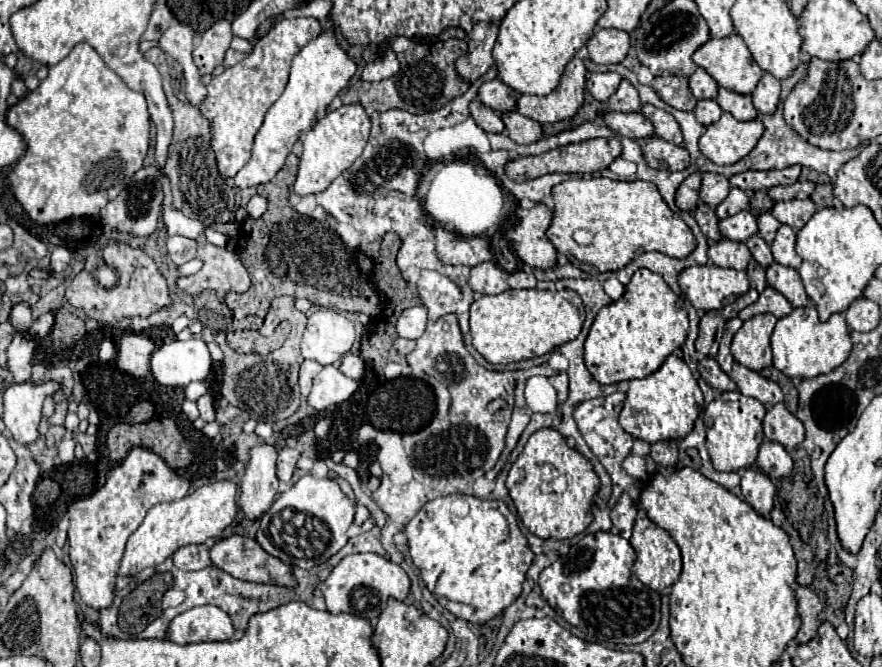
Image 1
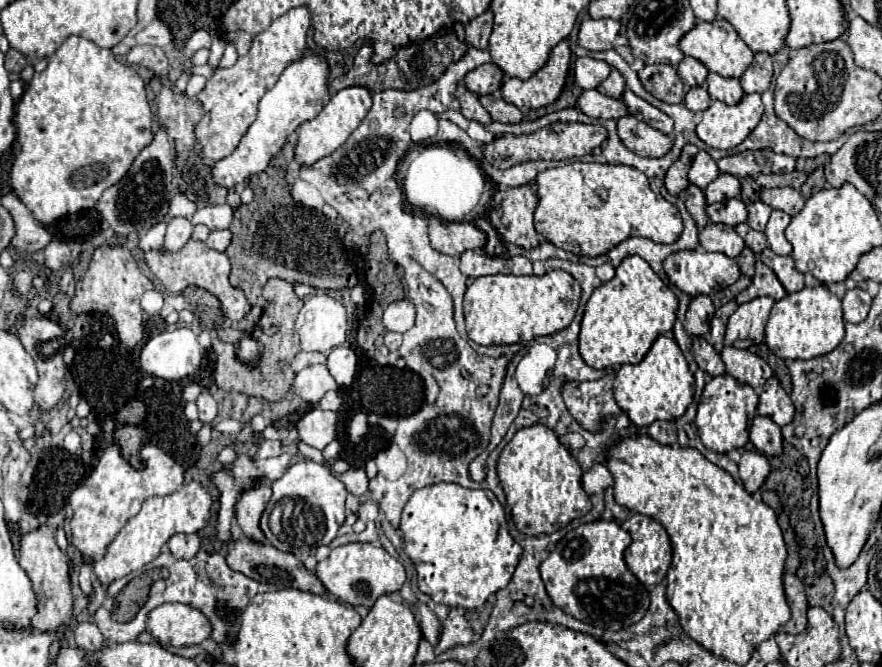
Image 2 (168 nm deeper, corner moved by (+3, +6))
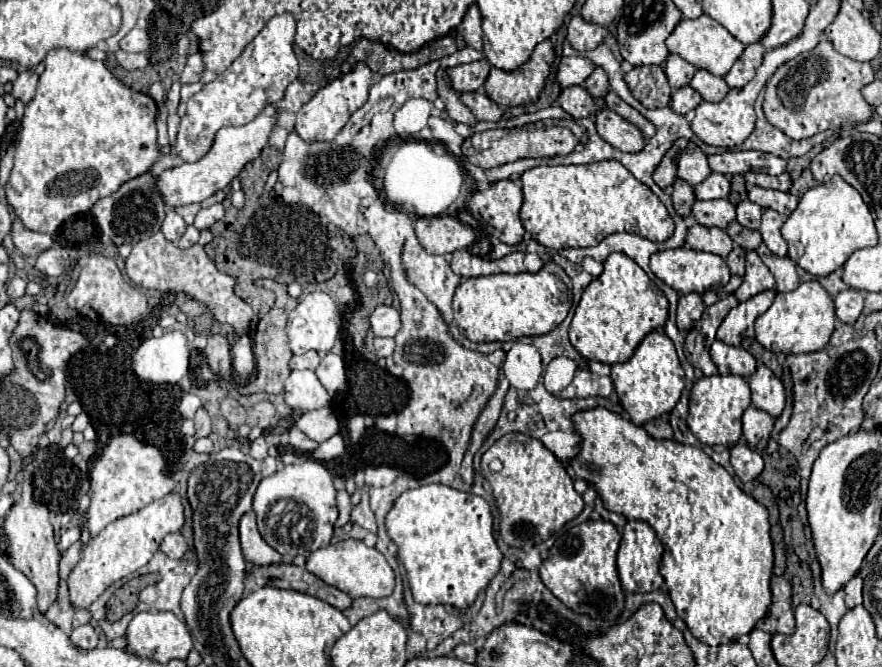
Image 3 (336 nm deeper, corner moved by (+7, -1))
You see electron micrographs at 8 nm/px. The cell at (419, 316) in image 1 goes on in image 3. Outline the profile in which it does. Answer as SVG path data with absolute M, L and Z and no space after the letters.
M379 305L371 317L371 331L375 333L375 337L395 337L397 331L401 329L401 319L399 319L399 311L395 307L387 307L387 305Z

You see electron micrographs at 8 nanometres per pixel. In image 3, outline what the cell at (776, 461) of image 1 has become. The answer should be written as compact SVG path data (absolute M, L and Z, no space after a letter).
M749 405L743 413L743 437L753 449L765 449L767 439L773 429L773 417L769 413L763 413L761 409L755 409Z

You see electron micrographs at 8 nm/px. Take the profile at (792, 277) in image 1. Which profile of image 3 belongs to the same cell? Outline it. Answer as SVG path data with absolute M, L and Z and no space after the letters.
M765 243L759 245L757 249L759 257L763 263L771 269L777 281L777 291L793 291L799 285L799 275L797 275L797 265L789 257L777 257L773 255Z

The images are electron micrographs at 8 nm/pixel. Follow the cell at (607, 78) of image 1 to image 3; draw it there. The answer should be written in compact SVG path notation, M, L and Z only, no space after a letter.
M581 55L575 57L561 57L559 65L557 65L557 73L555 79L559 81L561 87L571 87L571 85L583 85L583 81L591 75L591 71L595 69L595 65L591 61L587 61Z

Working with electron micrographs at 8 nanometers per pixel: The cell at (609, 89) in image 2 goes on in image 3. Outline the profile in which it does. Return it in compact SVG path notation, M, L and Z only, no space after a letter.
M595 67L593 73L591 73L591 77L587 77L587 81L583 83L583 87L587 89L587 93L591 97L595 97L595 99L603 97L607 93L607 75L603 73L603 69Z

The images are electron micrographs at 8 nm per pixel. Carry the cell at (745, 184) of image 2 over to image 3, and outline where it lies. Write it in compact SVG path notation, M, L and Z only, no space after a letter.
M733 175L731 177L731 193L729 193L729 201L733 205L737 205L739 201L747 199L747 189L745 189L745 179L743 175Z

